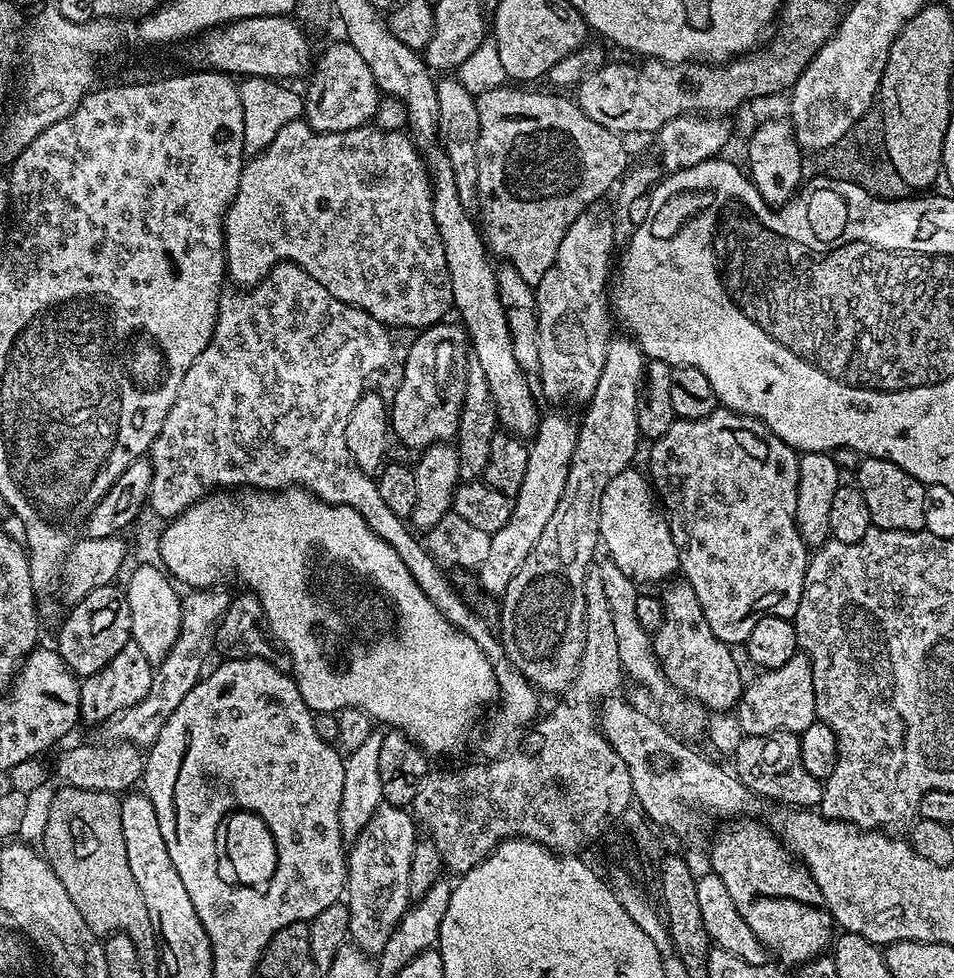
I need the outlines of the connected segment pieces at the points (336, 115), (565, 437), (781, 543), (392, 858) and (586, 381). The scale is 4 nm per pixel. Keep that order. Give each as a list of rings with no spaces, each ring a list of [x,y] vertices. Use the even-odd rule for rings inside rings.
[[[341,42],[330,45],[321,54],[320,61],[317,64],[315,61],[311,76],[308,92],[303,93],[303,119],[314,131],[345,132],[363,128],[375,117],[382,93],[376,87],[374,74],[370,74],[370,66],[366,66],[366,58],[362,58],[352,44]]]
[[[548,415],[541,419],[540,427],[528,449],[526,478],[522,478],[522,490],[518,490],[514,497],[510,522],[506,522],[502,530],[492,533],[490,554],[478,569],[478,575],[488,583],[490,591],[502,594],[508,589],[508,583],[512,581],[514,574],[518,574],[530,550],[534,550],[538,538],[542,538],[542,530],[546,530],[546,522],[550,522],[558,506],[558,498],[562,498],[566,474],[576,449],[577,435],[578,428],[575,423],[572,425],[568,420],[559,420],[556,416]]]
[[[717,407],[714,414],[701,420],[681,420],[677,418],[651,445],[652,453],[648,456],[647,475],[650,483],[668,518],[668,525],[674,538],[674,546],[678,550],[680,559],[679,571],[683,579],[688,581],[692,589],[698,594],[698,602],[702,606],[702,614],[706,614],[706,622],[710,622],[710,630],[729,646],[743,645],[747,641],[750,630],[758,626],[758,622],[767,616],[777,616],[792,620],[795,617],[800,599],[806,587],[808,578],[808,562],[810,559],[809,545],[805,544],[800,528],[796,524],[796,507],[798,506],[798,478],[800,470],[800,456],[797,449],[791,448],[782,438],[778,438],[765,426],[762,420],[755,420],[753,416],[744,416],[741,412],[733,412],[731,408]]]
[[[390,803],[376,809],[376,813],[366,822],[358,838],[351,841],[346,856],[348,878],[346,881],[346,903],[350,914],[348,934],[351,943],[357,944],[362,951],[379,954],[390,942],[390,934],[400,924],[410,907],[410,862],[414,858],[414,846],[418,839],[418,824],[408,808],[395,808]]]
[[[597,202],[590,205],[586,210],[582,210],[582,214],[578,214],[578,218],[574,218],[574,226],[570,226],[570,230],[566,230],[566,238],[562,238],[562,246],[558,246],[558,254],[554,258],[554,262],[550,266],[550,270],[546,270],[546,274],[535,285],[536,295],[536,316],[537,316],[537,346],[538,346],[538,375],[540,374],[540,388],[552,400],[568,400],[571,396],[577,396],[582,402],[588,402],[592,399],[598,380],[602,378],[602,370],[606,366],[606,350],[608,342],[613,335],[612,328],[608,325],[608,316],[610,320],[610,296],[608,284],[608,263],[612,260],[612,250],[617,247],[614,240],[614,216],[613,209],[607,203]]]

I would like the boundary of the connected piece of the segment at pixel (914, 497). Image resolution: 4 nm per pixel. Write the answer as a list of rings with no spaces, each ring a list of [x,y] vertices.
[[[869,456],[861,459],[860,467],[854,472],[854,483],[862,490],[862,498],[866,498],[875,527],[903,532],[925,531],[929,489],[918,478],[902,470],[902,466],[885,460],[883,456]]]

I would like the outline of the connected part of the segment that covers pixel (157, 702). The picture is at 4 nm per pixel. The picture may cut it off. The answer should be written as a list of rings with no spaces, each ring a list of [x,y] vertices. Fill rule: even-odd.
[[[192,590],[187,593],[189,596],[183,597],[180,605],[180,636],[176,639],[175,646],[164,657],[158,671],[153,675],[150,694],[146,694],[142,702],[110,717],[103,725],[102,731],[109,736],[109,741],[128,741],[137,746],[151,746],[158,738],[162,726],[166,726],[170,714],[178,710],[178,702],[182,702],[182,698],[186,698],[189,690],[196,685],[197,673],[188,672],[192,668],[192,659],[207,644],[209,647],[210,637],[230,603],[229,593],[216,591],[220,590]]]

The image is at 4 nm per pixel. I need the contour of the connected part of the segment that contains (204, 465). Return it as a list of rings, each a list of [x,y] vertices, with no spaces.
[[[291,262],[276,264],[265,274],[259,284],[253,284],[251,288],[241,291],[239,294],[241,296],[225,295],[221,299],[220,311],[216,313],[216,328],[212,331],[210,342],[206,346],[206,350],[202,350],[202,354],[198,354],[198,358],[194,358],[190,370],[186,370],[186,378],[182,378],[182,386],[178,386],[178,398],[174,398],[174,406],[170,406],[170,414],[166,414],[166,418],[162,422],[162,430],[154,438],[150,449],[152,465],[152,481],[148,491],[150,508],[153,508],[160,516],[175,518],[196,501],[204,499],[213,490],[219,489],[216,488],[219,484],[225,484],[228,488],[234,487],[235,484],[248,484],[244,486],[251,486],[256,490],[279,490],[299,486],[307,488],[312,495],[320,497],[328,504],[349,504],[354,510],[358,510],[364,515],[365,522],[403,558],[406,566],[412,571],[412,577],[440,605],[444,619],[459,628],[468,637],[474,638],[480,648],[487,652],[489,659],[498,659],[500,648],[491,632],[484,626],[483,620],[452,589],[451,582],[444,577],[445,569],[433,560],[431,552],[422,547],[421,541],[419,544],[411,536],[413,533],[410,531],[409,525],[398,514],[394,514],[394,510],[390,510],[390,506],[386,506],[386,502],[382,502],[382,494],[377,481],[357,466],[346,442],[346,426],[350,422],[350,414],[354,410],[358,398],[366,390],[364,379],[376,367],[386,367],[388,359],[392,356],[392,340],[388,337],[389,329],[370,314],[363,312],[361,308],[356,308],[352,304],[344,304],[337,296],[330,294],[330,290],[326,290],[326,286],[322,286],[322,282],[318,282],[303,268],[299,268],[298,265]]]

